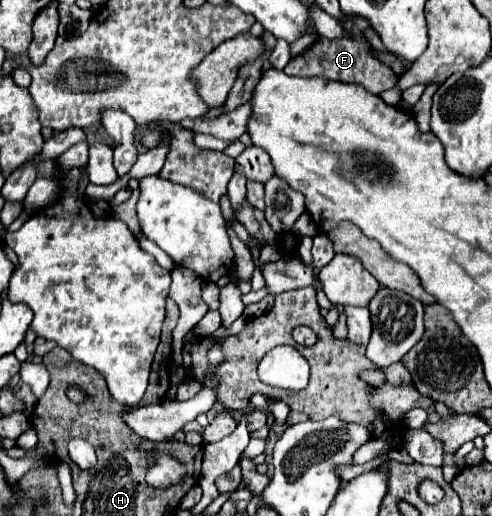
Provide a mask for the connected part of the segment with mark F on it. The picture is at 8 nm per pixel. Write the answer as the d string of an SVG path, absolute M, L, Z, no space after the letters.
M350 16L348 22L344 22L344 28L348 32L352 32L356 38L342 38L342 40L326 40L320 38L314 46L310 46L304 54L292 58L288 62L288 66L284 68L284 72L288 76L302 76L302 78L312 78L312 76L322 76L326 80L334 80L334 82L346 82L346 84L360 84L364 86L370 94L380 94L388 88L394 88L398 82L398 76L384 66L380 60L376 60L372 56L370 44L366 42L366 38L362 36L364 28L368 28L370 24L364 18L358 16Z

